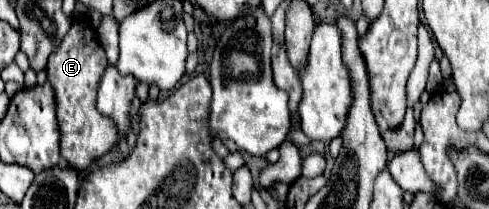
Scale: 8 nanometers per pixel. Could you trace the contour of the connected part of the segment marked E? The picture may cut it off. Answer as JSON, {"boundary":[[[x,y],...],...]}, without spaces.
{"boundary":[[[79,18],[73,22],[71,30],[63,38],[63,44],[57,48],[55,54],[51,54],[51,60],[47,64],[47,80],[53,86],[55,92],[55,104],[59,110],[59,130],[61,130],[61,156],[67,160],[67,164],[83,172],[107,154],[117,140],[115,126],[107,116],[101,116],[97,112],[95,100],[101,76],[107,68],[107,56],[103,48],[97,42],[95,30],[89,26],[85,18]]]}

